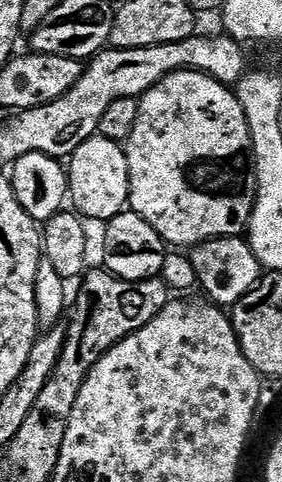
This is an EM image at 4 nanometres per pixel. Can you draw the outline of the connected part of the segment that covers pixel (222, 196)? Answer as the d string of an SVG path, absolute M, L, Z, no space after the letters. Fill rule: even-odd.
M182 69L157 83L148 93L144 93L139 98L139 114L137 124L133 127L133 135L125 143L127 154L127 166L129 167L129 198L130 212L141 215L157 235L161 235L163 240L171 247L194 247L204 244L209 240L217 240L222 237L243 237L247 227L251 223L251 216L255 210L255 200L257 199L257 175L255 174L255 156L251 154L251 136L249 135L249 123L245 119L245 111L241 111L241 103L235 98L234 92L223 82L213 79L208 73L198 73L192 69ZM239 165L239 185L235 181L227 181L235 173L235 168Z

